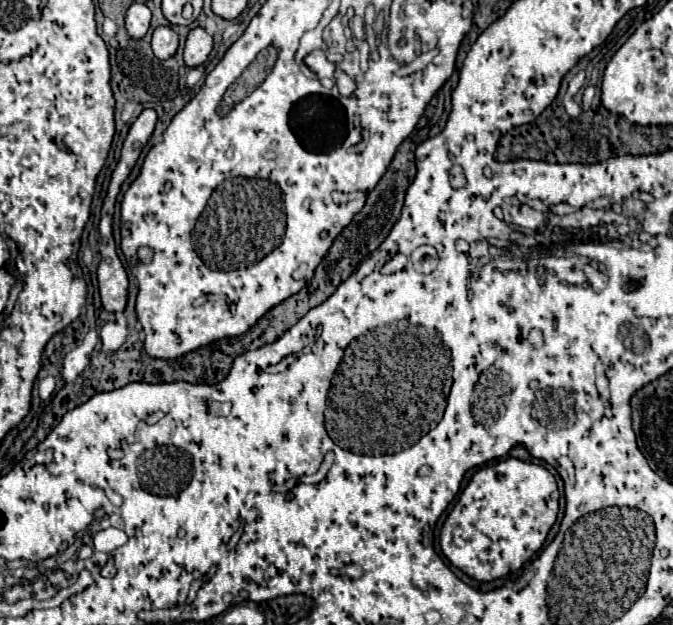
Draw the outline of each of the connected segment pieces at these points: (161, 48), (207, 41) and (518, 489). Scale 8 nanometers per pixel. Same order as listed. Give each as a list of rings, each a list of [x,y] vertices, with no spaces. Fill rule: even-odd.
[[[158,26],[152,32],[152,50],[160,60],[170,58],[178,48],[178,34],[168,26]]]
[[[192,28],[186,38],[186,46],[184,46],[186,66],[190,66],[190,68],[200,66],[208,58],[212,44],[214,44],[212,36],[204,28]]]
[[[516,458],[500,460],[498,464],[478,470],[470,484],[462,490],[458,502],[454,504],[442,526],[440,548],[452,566],[460,568],[464,574],[478,582],[490,582],[506,576],[510,570],[522,568],[542,548],[552,524],[556,522],[556,514],[558,486],[554,476],[544,466],[522,462]]]

